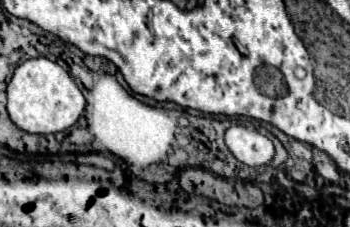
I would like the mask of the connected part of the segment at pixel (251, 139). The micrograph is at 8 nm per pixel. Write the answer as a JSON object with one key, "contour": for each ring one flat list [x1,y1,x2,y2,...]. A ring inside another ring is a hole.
{"contour":[[233,125,225,132,229,152,247,166,263,166,273,160,273,142,253,127]]}

